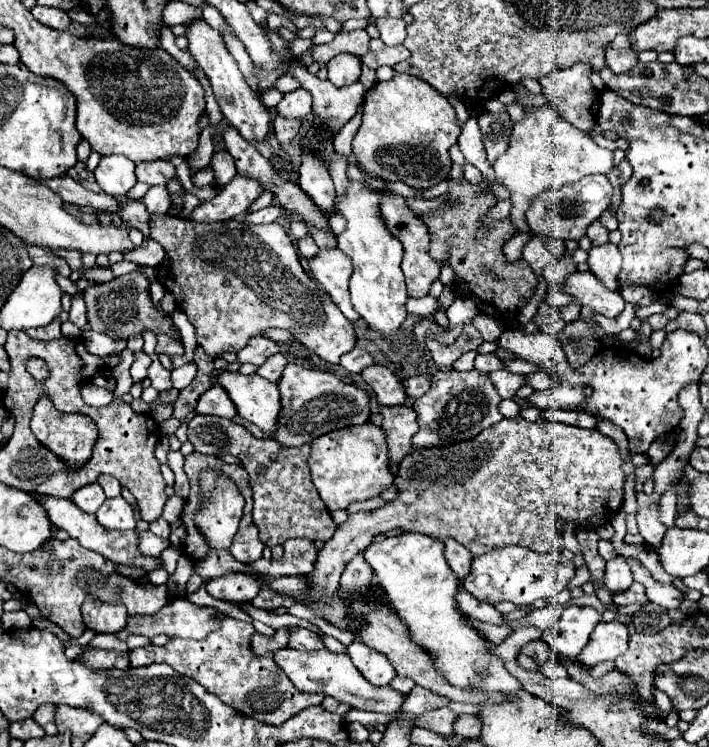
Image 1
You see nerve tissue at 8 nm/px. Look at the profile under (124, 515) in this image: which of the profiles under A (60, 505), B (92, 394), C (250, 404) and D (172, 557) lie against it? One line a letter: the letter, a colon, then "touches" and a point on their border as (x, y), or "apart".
A: touches (111, 529)
B: apart
C: apart
D: apart

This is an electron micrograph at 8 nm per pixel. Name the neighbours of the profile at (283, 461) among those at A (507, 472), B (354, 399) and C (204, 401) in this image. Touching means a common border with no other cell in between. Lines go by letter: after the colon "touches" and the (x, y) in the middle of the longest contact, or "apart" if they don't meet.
A: touches (332, 535)
B: touches (287, 446)
C: touches (213, 416)

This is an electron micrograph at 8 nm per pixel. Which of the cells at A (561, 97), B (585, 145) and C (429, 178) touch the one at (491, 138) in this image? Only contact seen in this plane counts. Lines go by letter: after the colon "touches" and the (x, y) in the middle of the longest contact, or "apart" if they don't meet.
A: apart
B: touches (508, 144)
C: apart

